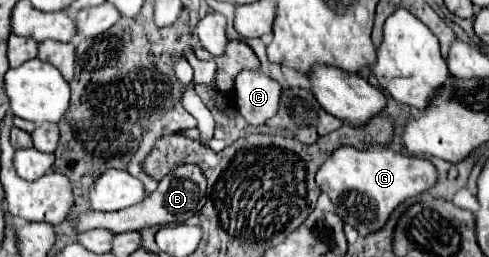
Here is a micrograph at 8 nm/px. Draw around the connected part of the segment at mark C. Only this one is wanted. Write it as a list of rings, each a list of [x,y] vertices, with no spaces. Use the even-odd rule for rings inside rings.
[[[243,70],[235,80],[237,108],[251,126],[261,126],[279,110],[281,86],[257,70]]]

